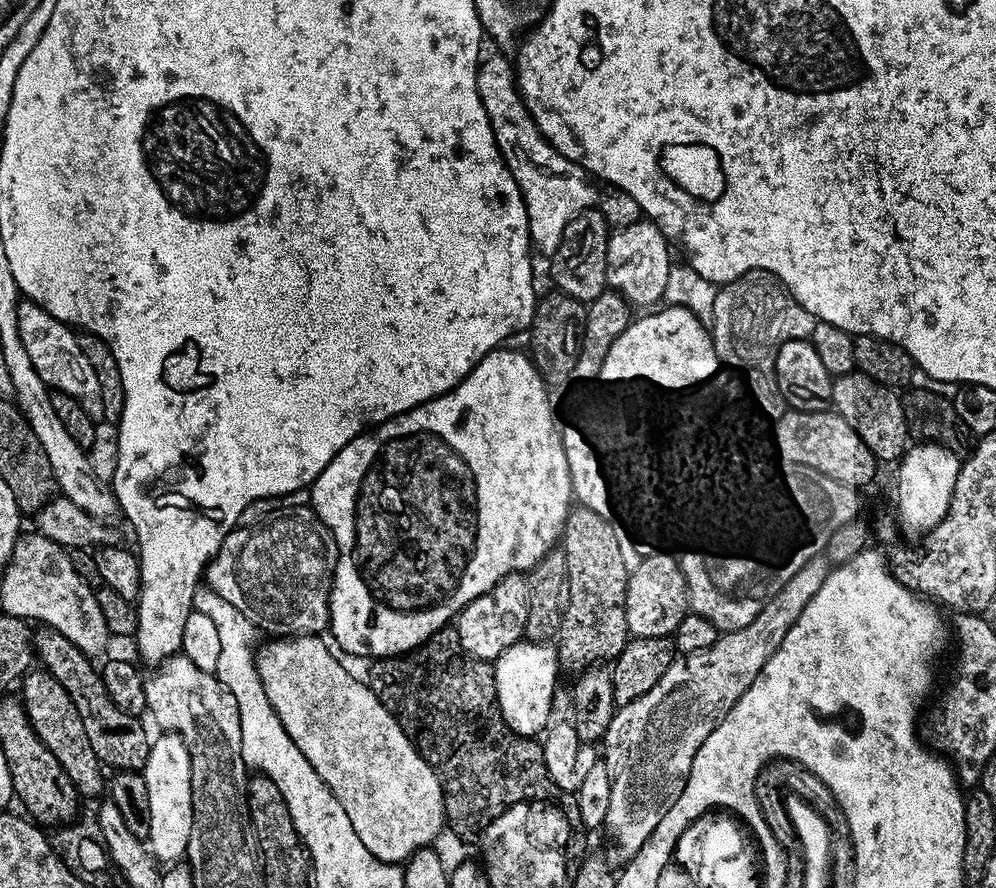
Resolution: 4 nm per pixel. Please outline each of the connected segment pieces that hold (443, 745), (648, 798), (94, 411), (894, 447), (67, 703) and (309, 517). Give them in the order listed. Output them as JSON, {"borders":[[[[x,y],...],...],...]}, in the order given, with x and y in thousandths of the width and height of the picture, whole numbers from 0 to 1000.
{"borders":[[[[447,705],[437,712],[431,721],[424,723],[412,734],[407,734],[404,739],[388,739],[378,741],[372,744],[373,753],[367,760],[367,769],[378,785],[388,795],[388,800],[400,813],[400,818],[409,827],[411,836],[422,847],[422,852],[438,868],[438,875],[442,877],[442,884],[446,891],[446,918],[448,920],[449,931],[454,932],[454,937],[462,946],[477,952],[483,939],[512,908],[523,903],[533,903],[536,901],[557,902],[560,895],[560,889],[556,876],[552,876],[552,867],[548,867],[548,854],[546,852],[546,840],[541,832],[532,829],[520,829],[512,827],[504,809],[504,800],[500,795],[500,777],[498,776],[498,755],[489,743],[481,743],[467,734],[464,723],[460,718],[457,706]]],[[[826,625],[818,626],[813,633],[809,633],[809,637],[805,637],[805,642],[801,642],[801,646],[797,646],[797,651],[793,651],[793,655],[789,655],[789,660],[785,660],[785,664],[781,664],[781,669],[777,669],[775,676],[769,678],[769,682],[761,691],[761,696],[757,696],[757,700],[753,700],[753,705],[745,705],[745,709],[723,714],[720,722],[709,731],[680,738],[675,749],[669,755],[669,759],[665,759],[665,764],[661,764],[661,773],[657,773],[657,777],[649,777],[649,782],[645,782],[645,786],[619,796],[608,830],[610,848],[604,851],[604,856],[610,861],[610,870],[612,872],[612,912],[608,912],[606,932],[608,938],[610,937],[611,944],[614,945],[614,950],[618,954],[620,963],[627,964],[626,966],[639,964],[641,957],[645,957],[645,953],[653,944],[653,939],[657,939],[657,930],[661,930],[661,926],[665,926],[665,921],[671,916],[673,908],[677,908],[677,903],[681,903],[681,894],[685,894],[685,890],[689,890],[689,881],[693,876],[693,863],[697,863],[697,854],[701,849],[705,836],[709,836],[709,831],[713,831],[713,827],[723,816],[725,809],[729,809],[729,804],[741,791],[741,786],[745,786],[745,782],[749,782],[749,777],[757,768],[757,764],[761,764],[765,750],[769,750],[769,745],[775,740],[777,732],[781,732],[781,727],[785,727],[793,705],[797,705],[797,700],[801,700],[801,696],[805,691],[805,687],[809,687],[813,673],[817,673],[817,669],[821,669],[821,664],[827,652],[831,650],[832,643],[833,636],[830,630]]],[[[21,337],[16,348],[18,376],[22,376],[22,390],[26,390],[26,399],[30,399],[30,408],[34,408],[38,426],[42,426],[49,438],[70,444],[70,448],[74,448],[92,473],[103,474],[102,435],[98,435],[98,425],[94,422],[90,408],[86,408],[86,399],[82,399],[77,375],[33,338]]],[[[858,417],[848,423],[838,425],[835,429],[834,458],[855,481],[857,489],[861,489],[865,498],[869,498],[881,519],[900,520],[912,508],[914,492],[907,449],[897,438],[878,430],[878,426]]],[[[47,755],[36,756],[29,756],[23,762],[19,771],[20,779],[18,778],[19,787],[23,788],[24,798],[30,809],[30,818],[34,827],[42,831],[42,840],[46,840],[46,845],[50,845],[50,849],[58,854],[62,867],[66,867],[66,876],[74,881],[81,898],[88,899],[96,895],[99,898],[105,891],[106,874],[100,870],[101,858],[94,849],[94,843],[90,841],[90,831],[86,831],[84,811],[78,809],[78,800],[70,782],[66,782],[62,768],[58,768],[58,764],[51,761]]],[[[312,571],[299,572],[290,575],[288,579],[273,579],[269,584],[261,586],[255,592],[250,595],[236,593],[233,600],[223,610],[223,615],[219,619],[216,628],[209,634],[207,641],[207,658],[215,664],[215,669],[223,669],[223,673],[227,673],[227,678],[231,678],[231,682],[235,682],[248,696],[254,705],[261,707],[273,718],[284,718],[287,716],[315,716],[330,706],[329,697],[331,696],[331,682],[329,675],[333,668],[333,641],[337,639],[337,630],[339,628],[339,619],[333,610],[333,597],[328,595],[319,583],[319,579],[314,577]]]]}

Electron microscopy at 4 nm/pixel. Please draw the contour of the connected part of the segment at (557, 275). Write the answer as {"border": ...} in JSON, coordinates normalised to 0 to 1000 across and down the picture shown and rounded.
{"border":[[[601,233],[589,234],[572,245],[572,250],[568,250],[568,259],[564,259],[564,273],[560,273],[560,282],[552,291],[554,315],[558,319],[555,321],[583,340],[600,336],[600,331],[607,329],[610,318],[608,282],[611,265],[612,258],[604,245]]]}

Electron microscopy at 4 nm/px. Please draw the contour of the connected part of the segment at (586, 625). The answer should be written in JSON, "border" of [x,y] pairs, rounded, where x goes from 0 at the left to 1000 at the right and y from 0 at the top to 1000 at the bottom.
{"border":[[[578,570],[566,589],[564,616],[570,639],[571,671],[560,717],[560,748],[577,759],[617,743],[633,720],[627,686],[633,642],[624,633],[620,595],[614,588],[609,581],[596,579],[596,574]]]}

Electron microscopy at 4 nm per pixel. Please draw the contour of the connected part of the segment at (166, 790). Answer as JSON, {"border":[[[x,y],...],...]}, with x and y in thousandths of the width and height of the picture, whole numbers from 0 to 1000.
{"border":[[[161,827],[152,834],[147,863],[144,865],[147,876],[147,891],[151,893],[151,939],[148,954],[162,974],[172,975],[186,967],[191,948],[191,930],[193,929],[193,868],[191,867],[191,849],[187,845],[187,836],[176,827]]]}

